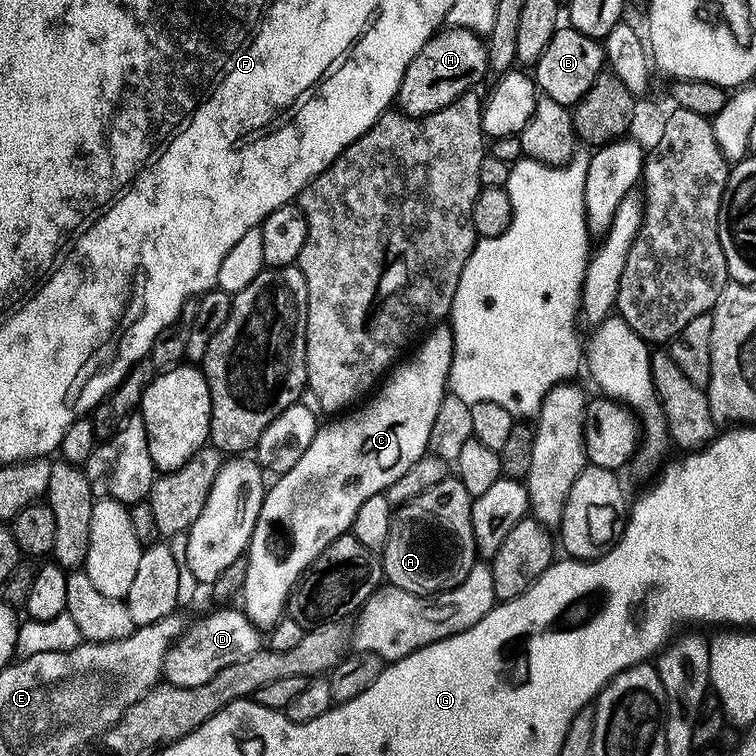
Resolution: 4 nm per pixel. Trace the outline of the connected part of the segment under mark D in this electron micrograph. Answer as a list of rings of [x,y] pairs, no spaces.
[[[222,606],[218,612],[212,612],[205,620],[189,627],[184,635],[168,649],[164,659],[163,679],[179,688],[202,686],[202,682],[210,682],[214,674],[223,667],[236,663],[245,656],[262,648],[261,629],[253,624],[246,613],[239,607]]]

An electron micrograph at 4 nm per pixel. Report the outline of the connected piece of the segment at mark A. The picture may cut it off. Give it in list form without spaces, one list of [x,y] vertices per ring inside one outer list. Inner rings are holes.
[[[450,474],[438,486],[430,486],[426,494],[399,505],[392,513],[390,534],[382,549],[384,580],[419,596],[434,596],[466,582],[466,574],[478,562],[472,502],[466,486]]]

